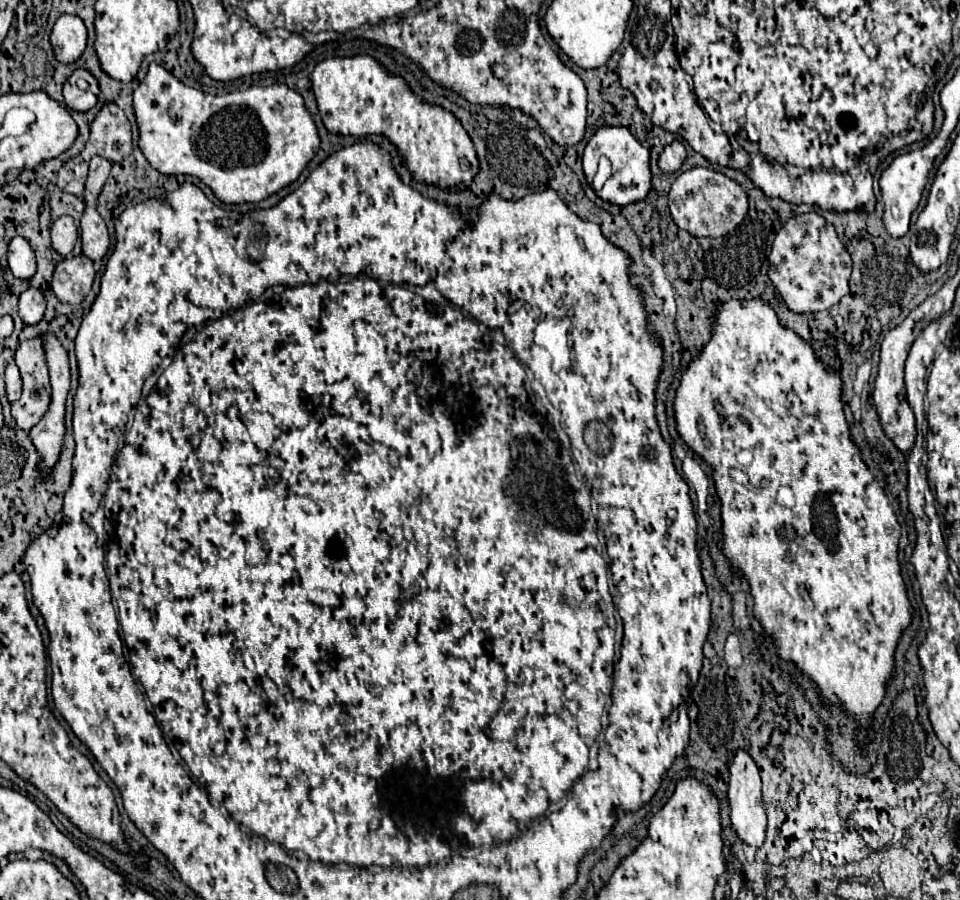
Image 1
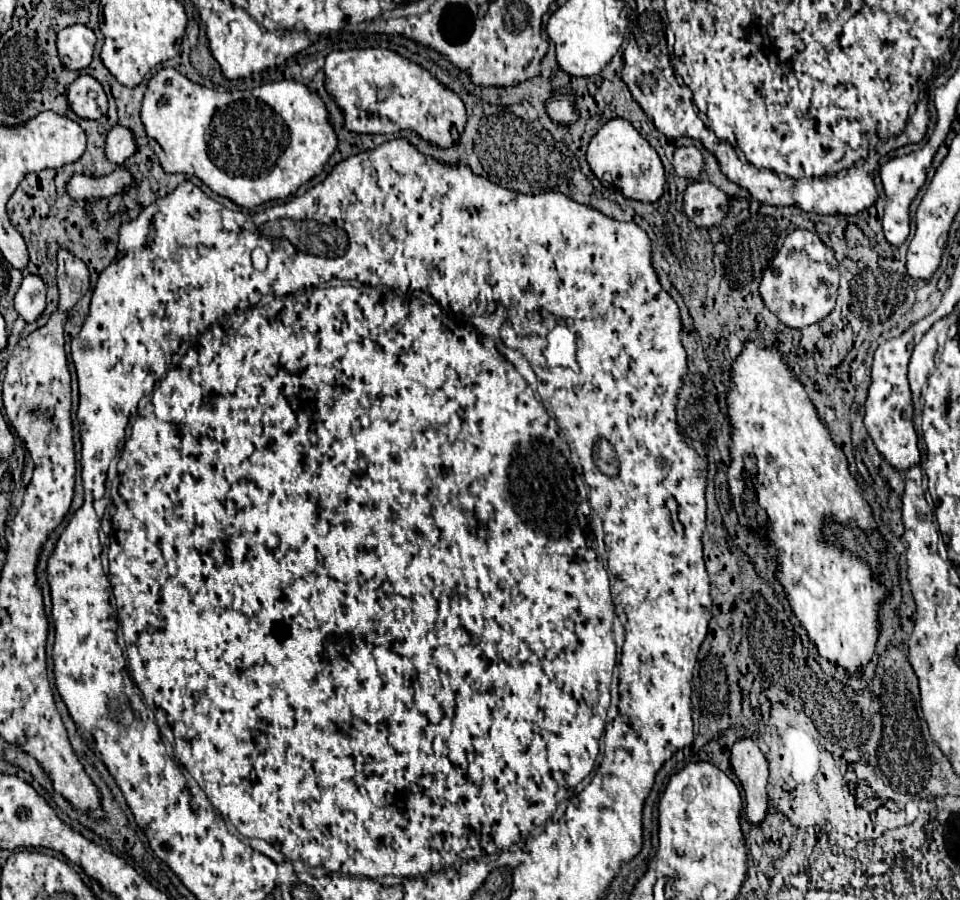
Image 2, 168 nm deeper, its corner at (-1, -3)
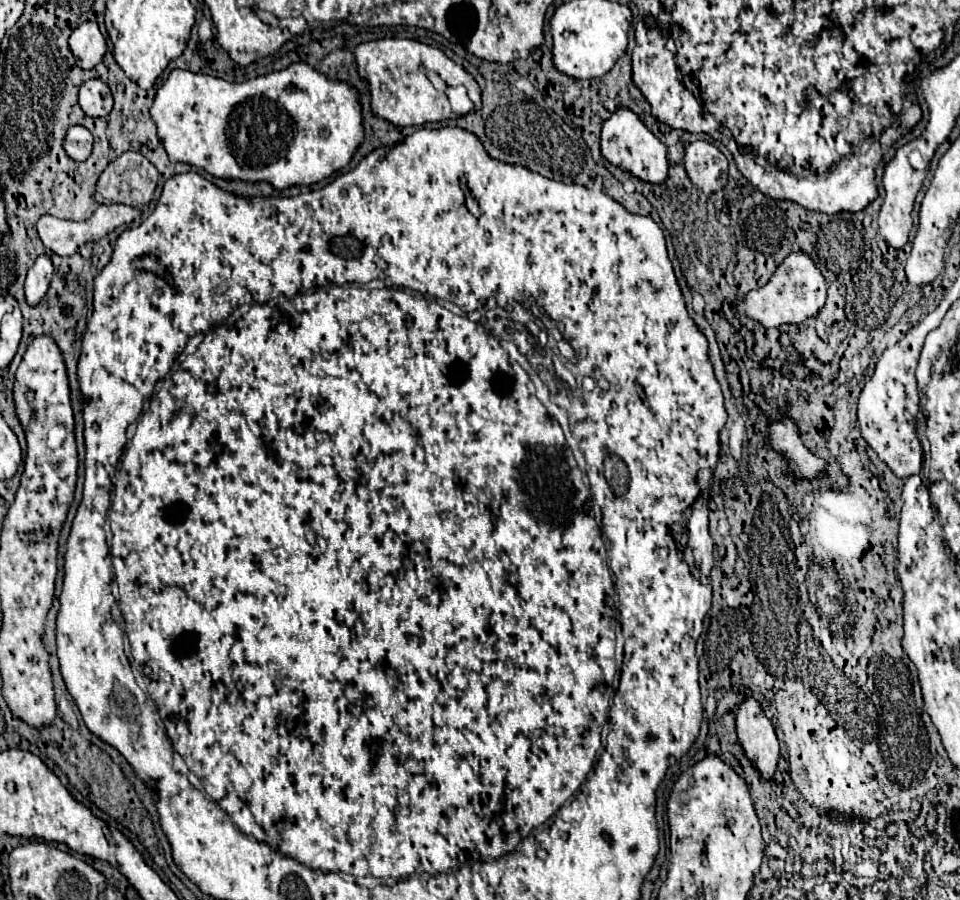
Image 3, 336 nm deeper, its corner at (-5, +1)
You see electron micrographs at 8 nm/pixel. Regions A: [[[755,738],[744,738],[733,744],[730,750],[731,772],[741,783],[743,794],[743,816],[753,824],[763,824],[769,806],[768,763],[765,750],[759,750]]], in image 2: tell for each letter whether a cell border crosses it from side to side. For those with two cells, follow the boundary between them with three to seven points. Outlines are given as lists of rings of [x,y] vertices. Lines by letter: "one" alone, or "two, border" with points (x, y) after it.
A: one

